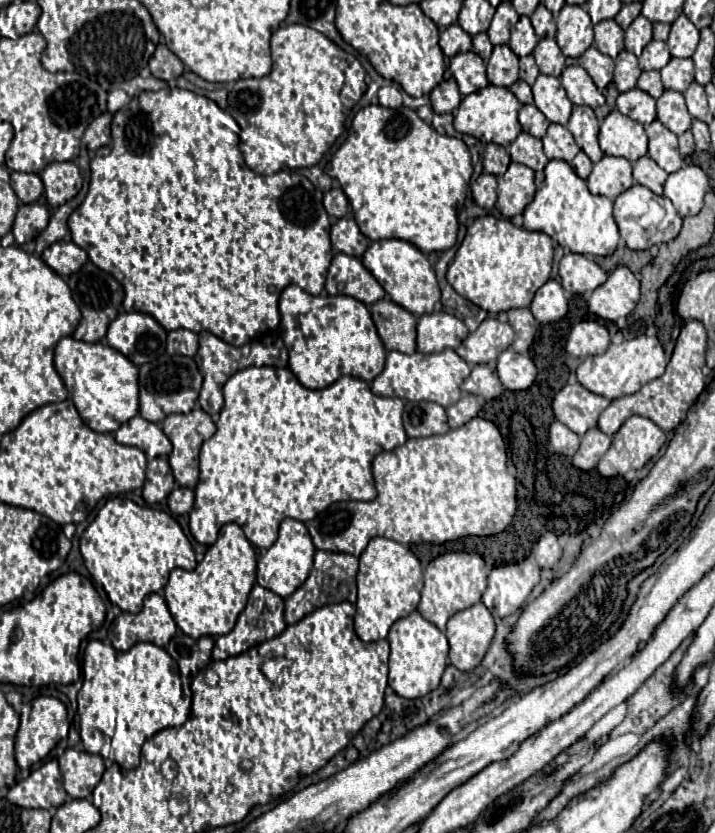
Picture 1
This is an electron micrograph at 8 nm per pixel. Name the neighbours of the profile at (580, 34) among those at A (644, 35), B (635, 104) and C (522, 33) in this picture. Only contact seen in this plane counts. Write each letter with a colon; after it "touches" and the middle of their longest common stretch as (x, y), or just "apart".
A: apart
B: apart
C: apart

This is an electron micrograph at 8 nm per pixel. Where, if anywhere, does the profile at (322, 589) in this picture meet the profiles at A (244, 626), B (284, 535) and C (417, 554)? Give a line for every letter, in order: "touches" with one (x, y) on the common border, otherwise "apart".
A: touches (283, 612)
B: touches (307, 576)
C: touches (355, 579)

